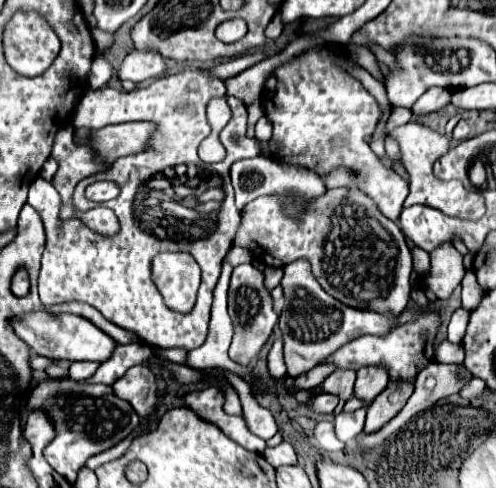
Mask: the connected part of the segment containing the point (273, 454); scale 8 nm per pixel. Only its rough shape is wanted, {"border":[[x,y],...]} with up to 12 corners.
{"border":[[288,442],[266,448],[264,458],[274,466],[296,464]]}

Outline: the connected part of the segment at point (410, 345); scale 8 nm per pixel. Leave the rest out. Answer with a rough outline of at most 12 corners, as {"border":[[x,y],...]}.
{"border":[[438,312],[360,336],[326,362],[412,382],[434,362]]}

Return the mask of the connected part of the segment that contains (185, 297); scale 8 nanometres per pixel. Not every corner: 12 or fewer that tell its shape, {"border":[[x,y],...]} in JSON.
{"border":[[186,252],[152,260],[152,282],[176,312],[190,312],[200,266]]}

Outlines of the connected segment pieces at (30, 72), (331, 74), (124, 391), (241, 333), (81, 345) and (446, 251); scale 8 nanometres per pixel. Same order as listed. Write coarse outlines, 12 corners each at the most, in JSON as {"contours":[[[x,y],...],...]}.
{"contours":[[[38,12],[4,26],[6,62],[22,76],[42,74],[60,40]],[[326,46],[276,68],[276,158],[350,168],[396,222],[408,184],[366,144],[382,108]],[[146,364],[112,384],[140,418],[154,412],[158,388]],[[256,266],[232,270],[230,358],[254,362],[278,314]],[[26,312],[12,328],[48,360],[110,358],[116,342],[74,314]],[[452,244],[430,254],[420,286],[448,298],[466,274]]]}

